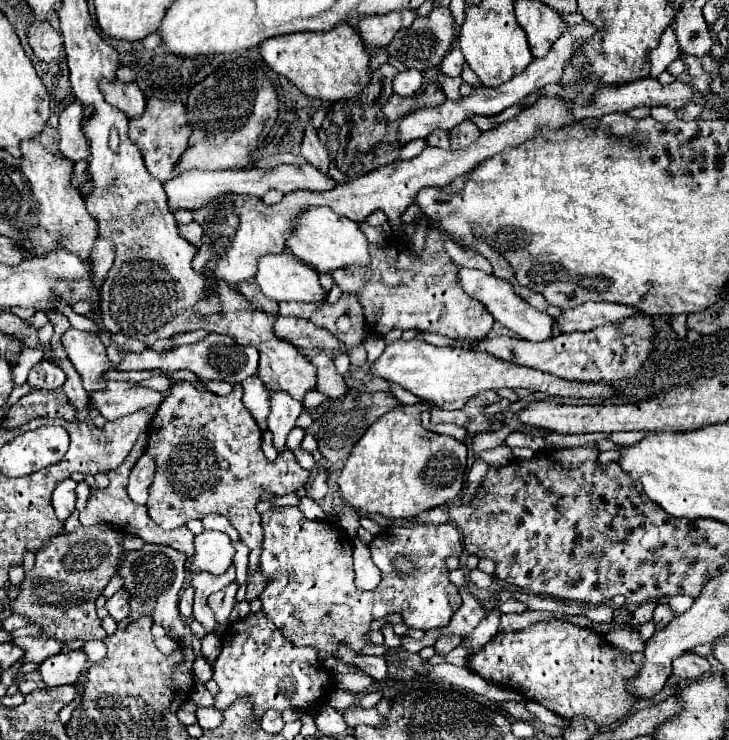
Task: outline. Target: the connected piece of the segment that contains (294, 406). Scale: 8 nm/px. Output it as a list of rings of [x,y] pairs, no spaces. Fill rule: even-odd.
[[[270,394],[268,428],[274,434],[274,446],[278,448],[278,452],[286,450],[286,436],[294,428],[294,422],[302,414],[302,410],[302,402],[296,402],[290,394]]]

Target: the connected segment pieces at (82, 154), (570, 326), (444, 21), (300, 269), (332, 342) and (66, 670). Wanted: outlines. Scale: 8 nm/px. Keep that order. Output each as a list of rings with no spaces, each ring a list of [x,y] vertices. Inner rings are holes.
[[[76,100],[60,114],[60,154],[72,162],[90,158],[90,144],[82,132],[82,122],[90,118],[90,112]]]
[[[586,302],[572,310],[564,310],[554,320],[558,322],[560,332],[588,332],[608,322],[620,322],[624,318],[630,318],[634,312],[638,310],[630,310],[628,306],[620,306],[620,304]]]
[[[434,8],[428,16],[418,16],[410,28],[402,28],[396,38],[388,44],[388,54],[400,60],[406,68],[416,68],[420,72],[442,62],[446,52],[454,44],[454,20],[448,8]]]
[[[286,252],[260,258],[256,282],[276,302],[326,302],[328,298],[328,292],[318,280],[318,272]]]
[[[280,316],[276,320],[276,334],[302,350],[346,350],[344,342],[306,318]]]
[[[70,650],[46,658],[40,664],[40,674],[48,686],[62,686],[74,684],[78,676],[84,672],[84,668],[86,668],[86,654],[82,650]]]

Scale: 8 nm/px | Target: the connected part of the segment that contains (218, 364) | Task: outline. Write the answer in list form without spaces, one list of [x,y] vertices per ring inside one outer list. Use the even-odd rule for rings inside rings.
[[[208,334],[204,340],[190,344],[190,346],[180,346],[174,348],[166,354],[158,354],[154,350],[144,350],[142,354],[126,354],[120,370],[154,370],[154,368],[166,368],[166,370],[190,370],[204,382],[208,380],[224,380],[230,384],[242,382],[258,372],[258,350],[252,346],[240,346],[236,344],[230,336],[220,336],[220,334]]]

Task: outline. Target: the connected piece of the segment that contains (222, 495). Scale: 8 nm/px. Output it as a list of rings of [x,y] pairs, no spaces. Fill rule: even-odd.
[[[176,380],[174,388],[166,396],[166,400],[156,410],[150,430],[148,430],[148,450],[156,458],[156,476],[150,486],[150,498],[146,502],[150,518],[164,530],[174,530],[176,526],[184,526],[190,518],[202,520],[206,514],[220,514],[230,520],[230,524],[238,530],[240,542],[246,544],[250,550],[262,544],[262,526],[260,514],[256,512],[256,504],[260,502],[262,494],[284,496],[292,494],[298,488],[306,486],[310,480],[310,470],[304,470],[292,452],[278,454],[274,462],[268,462],[262,448],[262,432],[248,414],[242,404],[242,386],[234,386],[234,392],[228,396],[216,396],[206,390],[198,390],[186,380]]]

